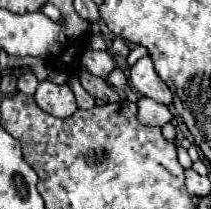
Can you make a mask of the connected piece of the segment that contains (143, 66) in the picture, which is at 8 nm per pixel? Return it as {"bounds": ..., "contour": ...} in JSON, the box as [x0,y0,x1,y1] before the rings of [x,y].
{"bounds":[129,56,173,106],"contour":[[[149,56],[139,58],[131,68],[129,68],[129,84],[147,98],[153,98],[155,102],[161,102],[165,106],[171,104],[173,94],[169,86],[157,76],[153,70],[153,60]]]}

